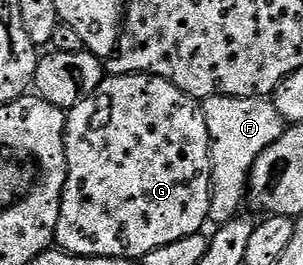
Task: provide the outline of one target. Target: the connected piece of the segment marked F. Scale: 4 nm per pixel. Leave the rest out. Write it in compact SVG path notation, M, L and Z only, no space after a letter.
M207 97L202 108L212 140L212 202L208 219L219 227L235 221L243 210L240 208L246 205L252 168L262 151L283 135L286 122L272 100L262 97Z

